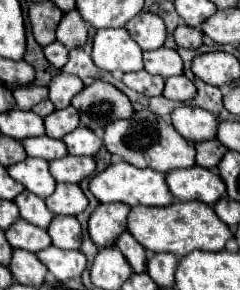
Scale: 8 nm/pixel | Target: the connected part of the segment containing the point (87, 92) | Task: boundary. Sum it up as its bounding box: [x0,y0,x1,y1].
[71,82,131,138]

